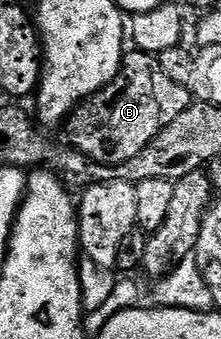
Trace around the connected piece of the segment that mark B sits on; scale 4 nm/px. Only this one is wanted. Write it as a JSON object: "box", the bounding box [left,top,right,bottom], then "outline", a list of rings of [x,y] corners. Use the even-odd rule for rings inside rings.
{"box":[67,51,191,164],"outline":[[[126,51],[117,76],[105,88],[82,100],[67,117],[68,143],[88,160],[100,164],[122,164],[135,158],[149,142],[169,126],[191,103],[190,89],[163,74],[156,55]]]}

